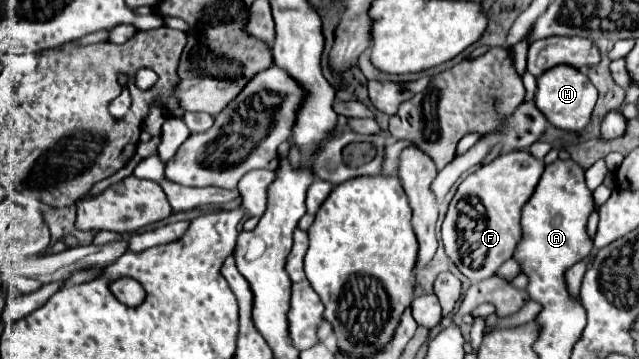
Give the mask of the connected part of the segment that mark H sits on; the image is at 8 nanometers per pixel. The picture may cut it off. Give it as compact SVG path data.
M557 66L537 78L535 106L541 110L547 122L559 130L581 132L589 124L595 102L597 102L597 90L581 70L569 66Z

